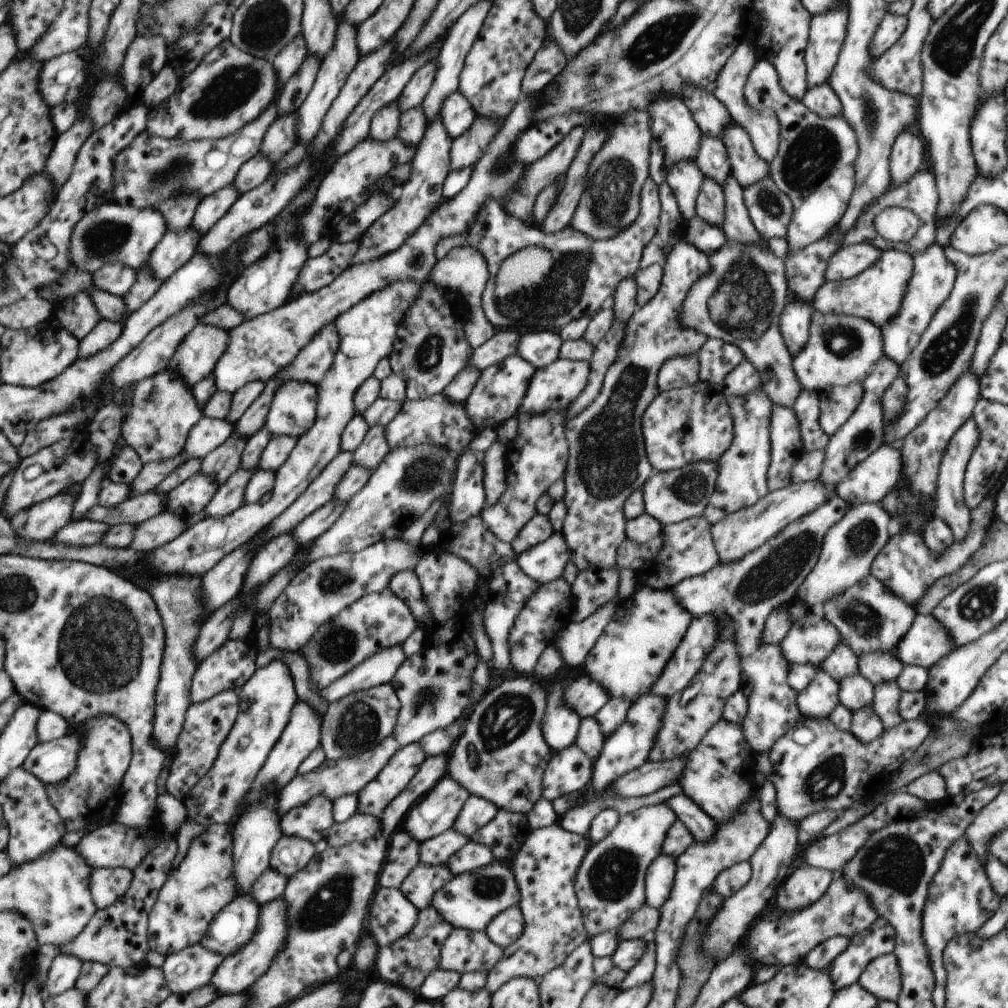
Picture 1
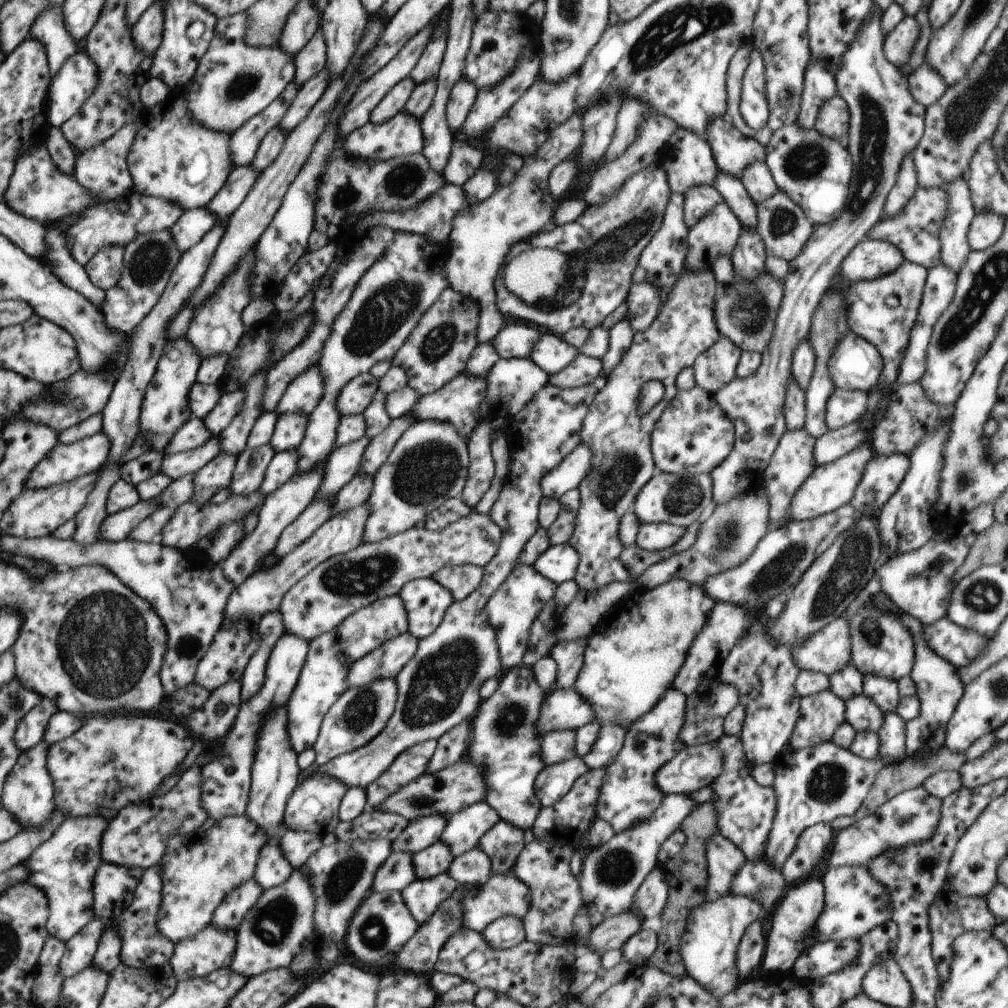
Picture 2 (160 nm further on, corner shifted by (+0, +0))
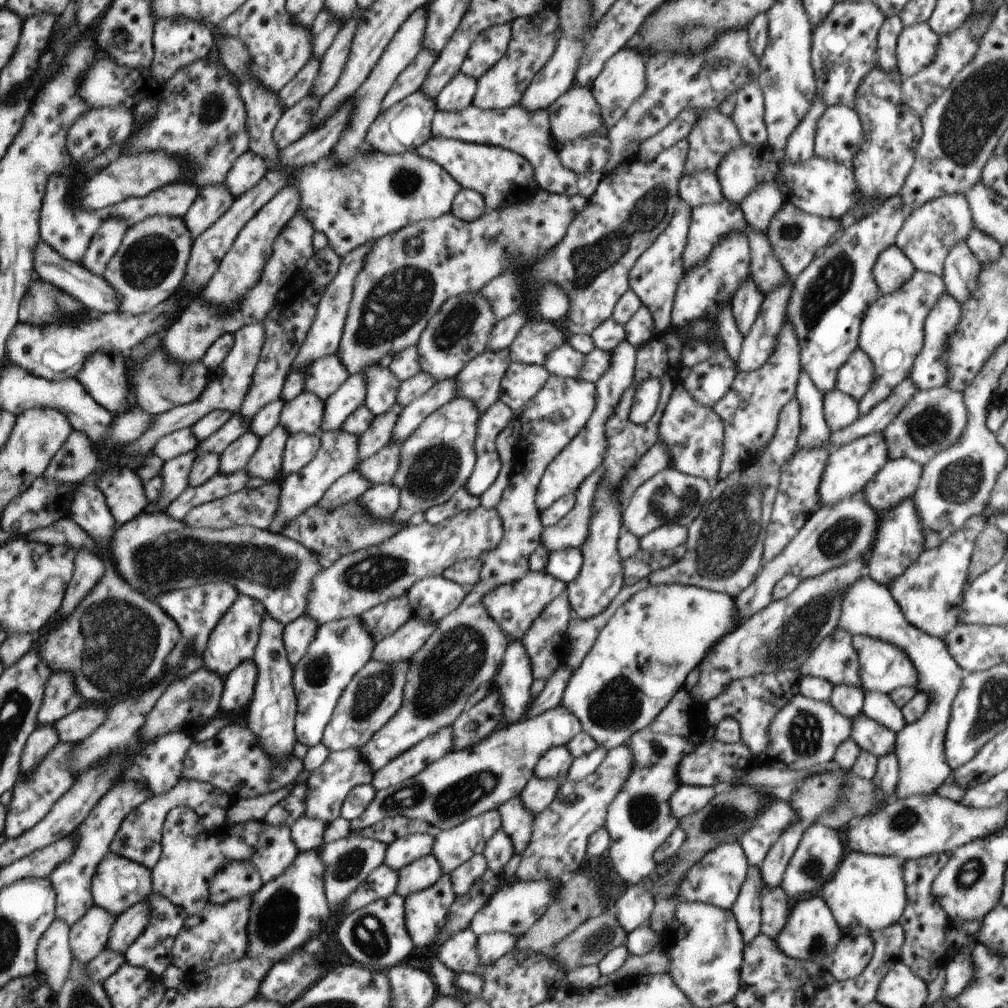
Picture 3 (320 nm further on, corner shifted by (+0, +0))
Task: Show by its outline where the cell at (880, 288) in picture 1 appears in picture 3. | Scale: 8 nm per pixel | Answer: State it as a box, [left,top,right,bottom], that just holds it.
[857,270,946,418]

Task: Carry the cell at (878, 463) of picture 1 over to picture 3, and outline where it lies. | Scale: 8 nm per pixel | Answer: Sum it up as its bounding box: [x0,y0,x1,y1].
[864,458,923,512]

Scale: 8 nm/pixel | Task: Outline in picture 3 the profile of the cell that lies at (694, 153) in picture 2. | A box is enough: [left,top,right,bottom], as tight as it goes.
[679,172,725,207]

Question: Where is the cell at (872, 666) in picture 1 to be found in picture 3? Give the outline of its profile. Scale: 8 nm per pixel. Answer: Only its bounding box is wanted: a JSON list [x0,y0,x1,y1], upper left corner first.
[862,691,907,733]

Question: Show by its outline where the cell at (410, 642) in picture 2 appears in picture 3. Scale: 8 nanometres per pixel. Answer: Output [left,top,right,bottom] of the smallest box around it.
[372,616,436,663]

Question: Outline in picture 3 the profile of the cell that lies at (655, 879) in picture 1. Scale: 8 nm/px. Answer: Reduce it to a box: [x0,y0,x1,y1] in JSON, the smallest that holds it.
[614,885,655,932]

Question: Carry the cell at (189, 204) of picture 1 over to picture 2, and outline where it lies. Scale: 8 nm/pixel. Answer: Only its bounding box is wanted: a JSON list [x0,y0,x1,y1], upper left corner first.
[127,97,235,211]

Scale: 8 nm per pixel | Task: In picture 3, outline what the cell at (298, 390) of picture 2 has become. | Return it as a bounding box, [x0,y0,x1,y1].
[304,355,350,401]

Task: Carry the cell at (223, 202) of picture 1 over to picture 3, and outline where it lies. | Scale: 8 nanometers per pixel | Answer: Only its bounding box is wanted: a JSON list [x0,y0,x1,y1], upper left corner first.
[225,150,267,197]

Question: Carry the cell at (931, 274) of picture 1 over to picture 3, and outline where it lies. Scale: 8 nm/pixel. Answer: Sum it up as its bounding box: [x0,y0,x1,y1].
[908,292,961,391]

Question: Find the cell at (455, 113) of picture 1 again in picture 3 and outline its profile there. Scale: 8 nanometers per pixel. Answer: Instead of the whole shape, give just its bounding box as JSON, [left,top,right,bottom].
[437,72,477,111]

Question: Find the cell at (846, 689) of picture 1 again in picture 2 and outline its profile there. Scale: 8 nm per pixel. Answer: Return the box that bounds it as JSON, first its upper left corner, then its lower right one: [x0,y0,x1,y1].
[845,695,884,733]

